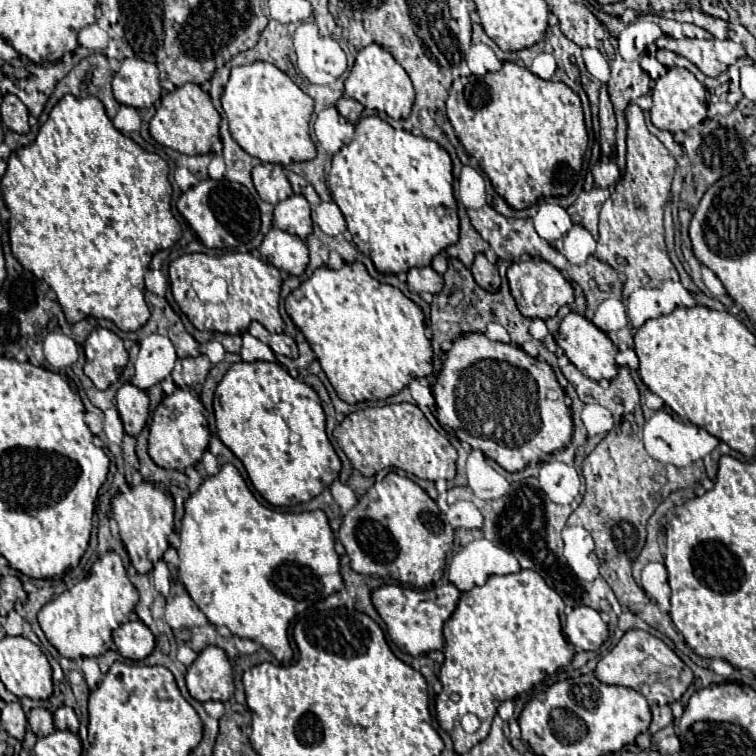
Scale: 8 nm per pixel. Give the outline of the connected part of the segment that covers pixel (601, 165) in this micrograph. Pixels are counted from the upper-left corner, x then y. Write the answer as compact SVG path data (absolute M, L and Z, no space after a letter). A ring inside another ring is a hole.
M608 159L608 161L598 161L592 169L592 175L594 175L594 181L600 185L600 187L610 187L612 183L618 181L620 177L620 169L618 165L614 163L614 159Z

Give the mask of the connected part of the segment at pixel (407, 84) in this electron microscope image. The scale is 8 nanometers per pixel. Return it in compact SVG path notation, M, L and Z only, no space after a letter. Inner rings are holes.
M368 45L358 51L356 63L354 63L348 79L344 81L344 87L346 87L346 91L344 91L346 97L356 99L366 109L374 109L396 121L406 119L410 115L412 103L414 103L414 89L412 89L410 77L394 61L394 57L390 53L386 53L380 45Z

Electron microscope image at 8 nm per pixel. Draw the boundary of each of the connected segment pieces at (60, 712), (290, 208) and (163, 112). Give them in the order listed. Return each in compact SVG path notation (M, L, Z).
M62 706L53 714L54 726L58 730L69 730L77 733L79 729L79 719L71 707Z
M292 195L274 207L274 225L286 233L294 233L306 241L312 233L310 205L302 195Z
M194 83L176 87L172 93L166 93L160 101L156 115L150 121L150 135L164 147L170 147L184 155L206 155L212 151L214 141L218 141L220 115L214 109L210 95Z

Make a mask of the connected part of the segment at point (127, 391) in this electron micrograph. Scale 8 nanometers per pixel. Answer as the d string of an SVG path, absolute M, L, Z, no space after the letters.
M124 383L116 395L116 407L124 423L124 431L136 437L148 419L148 395L136 389L132 383Z

